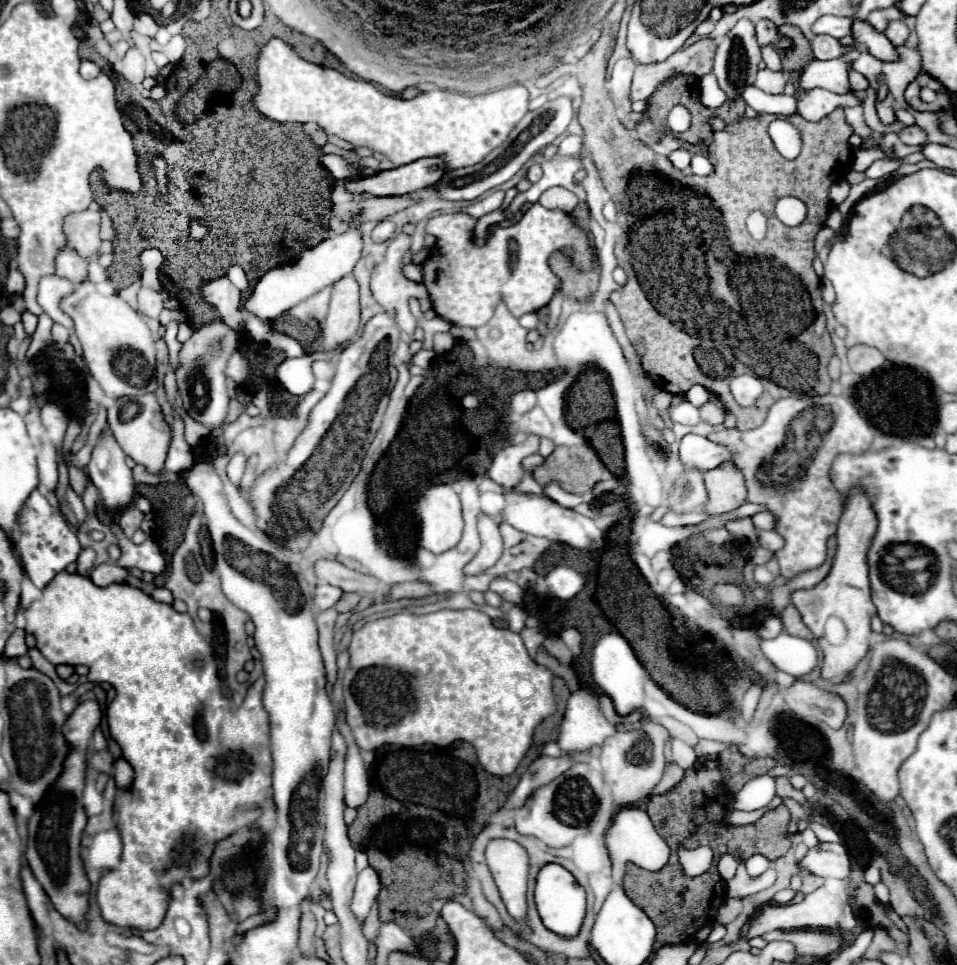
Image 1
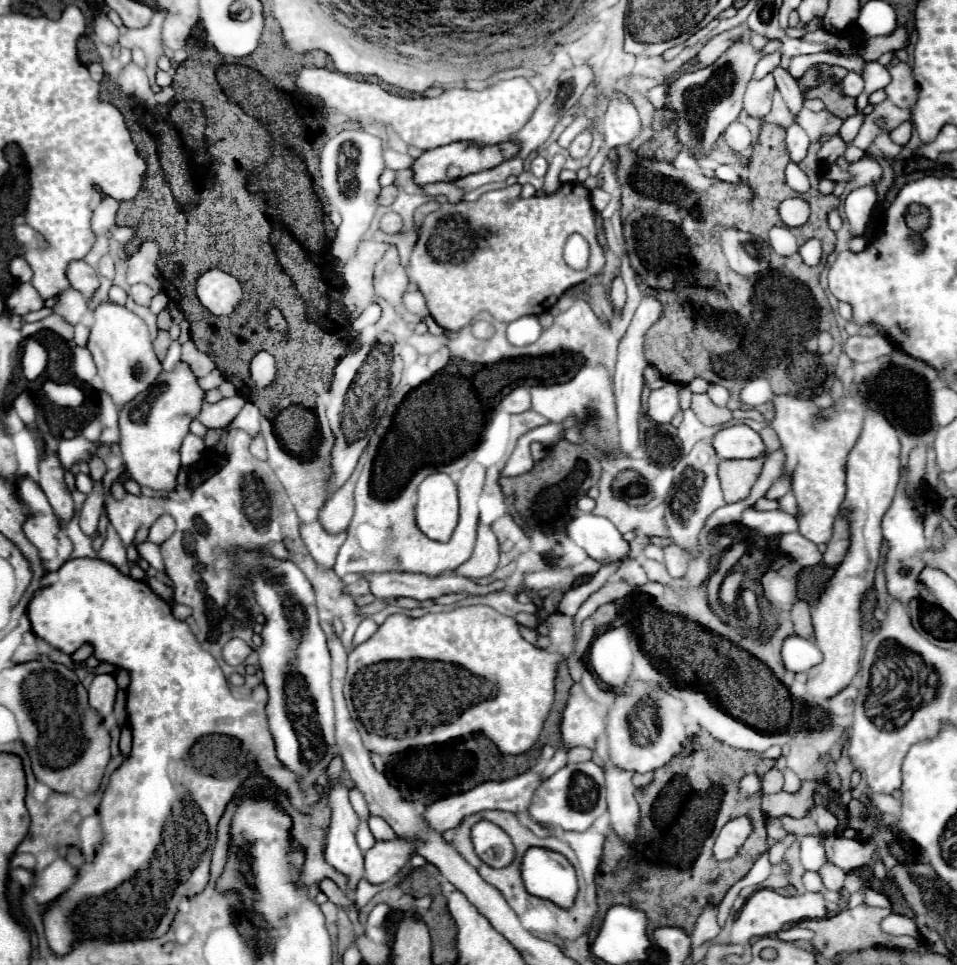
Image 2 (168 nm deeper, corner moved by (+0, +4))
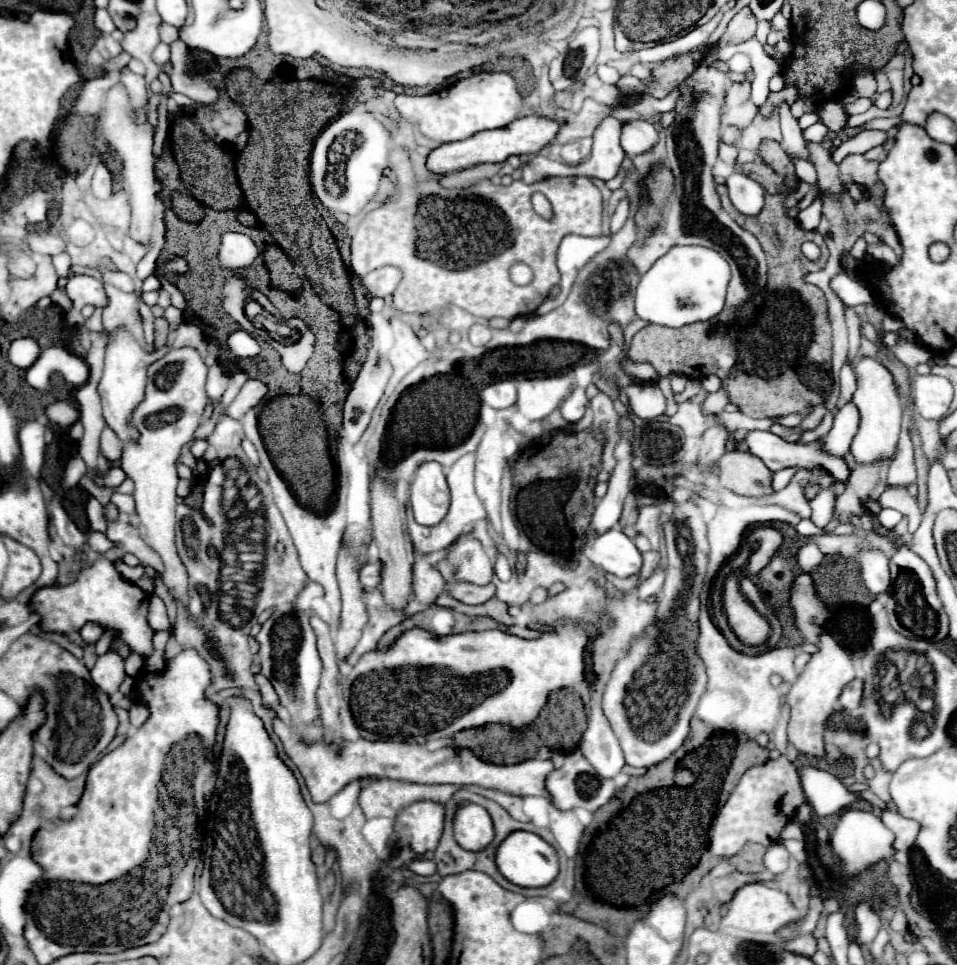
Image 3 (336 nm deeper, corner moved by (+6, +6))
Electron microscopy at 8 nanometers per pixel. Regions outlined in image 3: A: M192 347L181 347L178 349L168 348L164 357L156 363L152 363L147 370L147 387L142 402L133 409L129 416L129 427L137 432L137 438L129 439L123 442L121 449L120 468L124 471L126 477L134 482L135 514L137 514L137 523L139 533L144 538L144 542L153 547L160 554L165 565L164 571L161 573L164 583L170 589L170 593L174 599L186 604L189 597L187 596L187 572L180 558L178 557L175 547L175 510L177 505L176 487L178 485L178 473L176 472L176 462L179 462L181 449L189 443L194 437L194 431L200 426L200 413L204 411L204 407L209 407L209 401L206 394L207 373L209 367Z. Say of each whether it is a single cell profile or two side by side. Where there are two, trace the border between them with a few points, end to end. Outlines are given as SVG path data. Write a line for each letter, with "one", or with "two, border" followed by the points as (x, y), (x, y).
A: one

